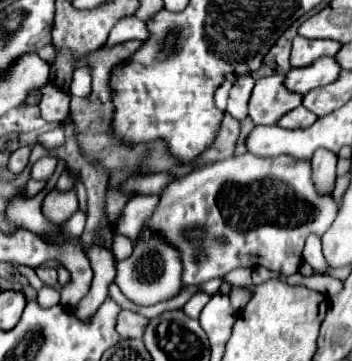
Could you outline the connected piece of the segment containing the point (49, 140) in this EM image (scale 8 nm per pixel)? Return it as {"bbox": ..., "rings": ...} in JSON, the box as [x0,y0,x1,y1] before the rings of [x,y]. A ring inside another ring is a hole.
{"bbox":[38,114,72,147],"rings":[[[71,114],[60,124],[56,129],[52,131],[46,131],[46,133],[40,133],[38,141],[44,143],[46,147],[60,147],[62,143],[65,143],[65,128],[72,123]]]}

